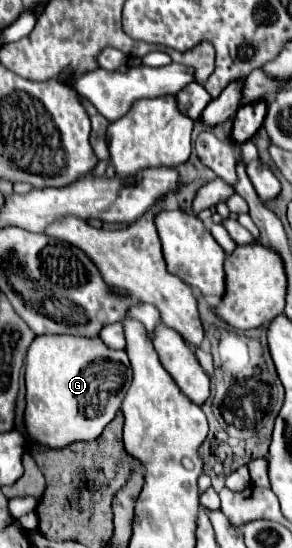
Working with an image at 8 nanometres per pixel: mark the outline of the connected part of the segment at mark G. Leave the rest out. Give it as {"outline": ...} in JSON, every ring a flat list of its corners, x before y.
{"outline":[[36,336,26,356,24,424,32,444,60,450,72,442,92,440,116,416,132,382,124,350,110,350,100,338]]}

